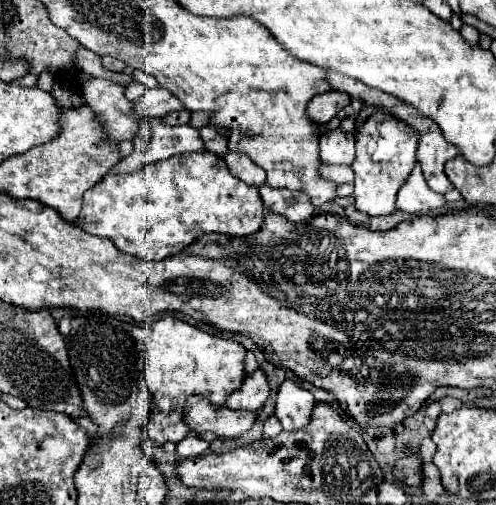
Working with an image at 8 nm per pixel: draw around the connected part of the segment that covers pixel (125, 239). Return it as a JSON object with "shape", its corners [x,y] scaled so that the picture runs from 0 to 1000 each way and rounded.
{"shape":[[[413,299],[313,319],[264,347],[212,347],[167,386],[159,446],[183,465],[224,473],[248,501],[329,517],[413,461],[498,469],[522,457],[530,422],[522,374],[466,347],[450,311]]]}

